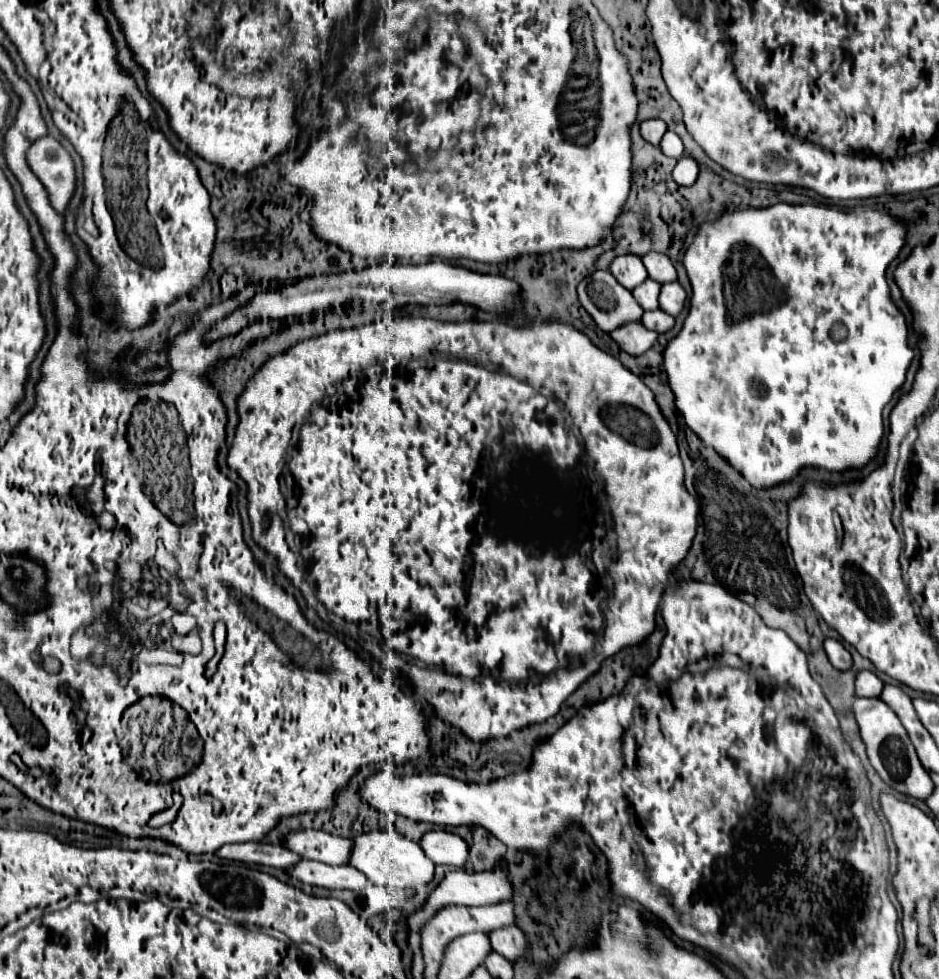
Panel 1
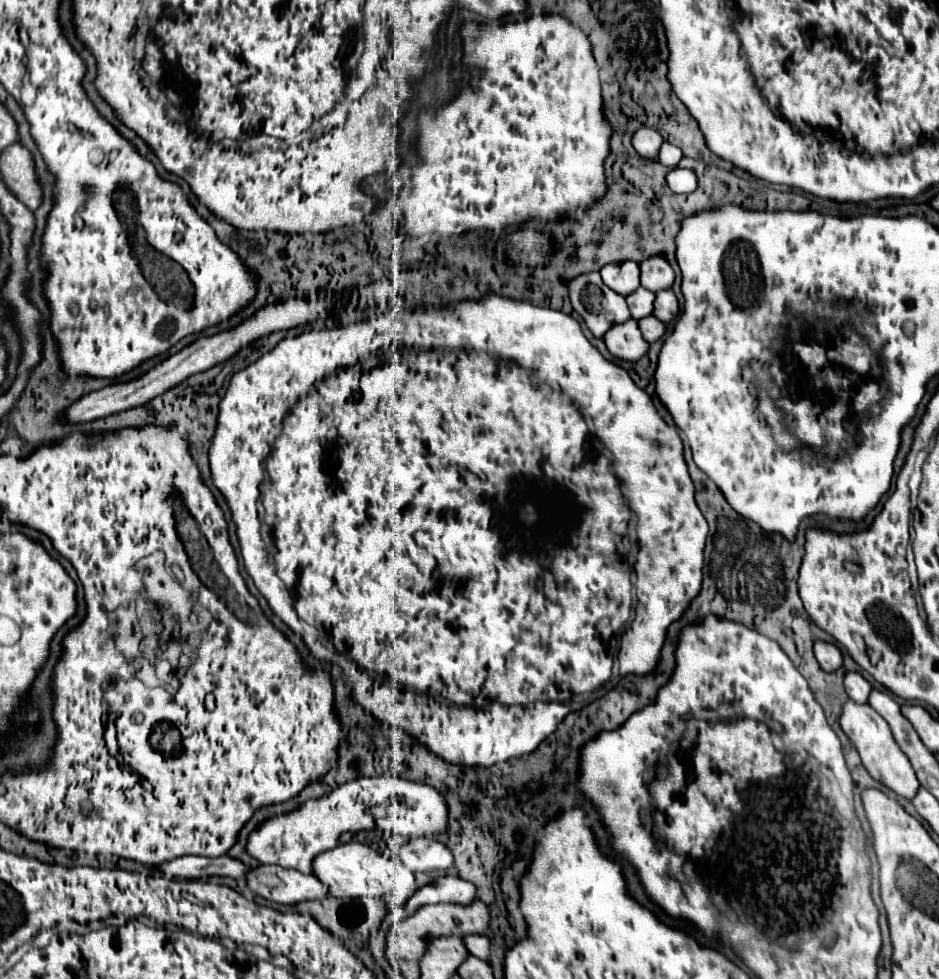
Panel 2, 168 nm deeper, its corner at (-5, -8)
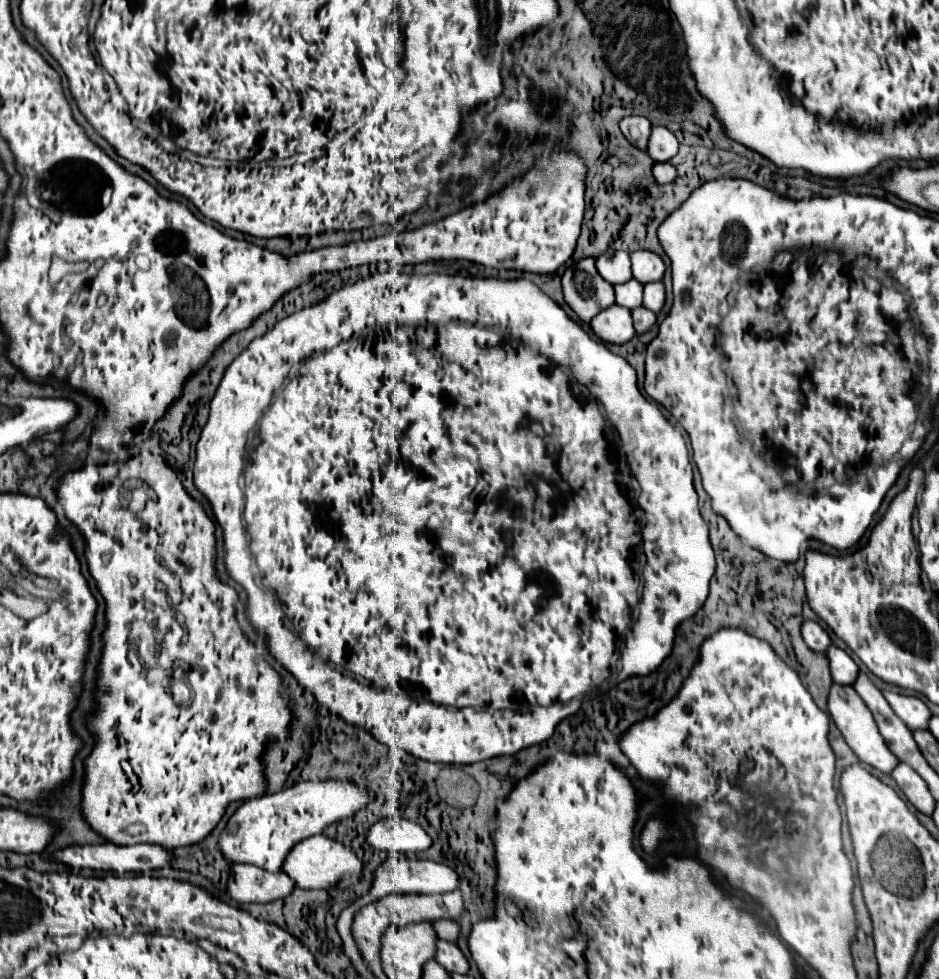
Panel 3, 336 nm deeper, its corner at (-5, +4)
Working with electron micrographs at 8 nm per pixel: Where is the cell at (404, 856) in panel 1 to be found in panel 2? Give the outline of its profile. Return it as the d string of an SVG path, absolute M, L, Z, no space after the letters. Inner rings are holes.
M349 842L339 844L333 850L321 852L311 862L313 876L321 880L327 886L327 894L333 898L363 898L363 896L385 896L389 892L395 892L397 906L401 906L409 894L415 892L415 876L411 870L407 870L399 860L389 860L385 854L373 852L373 848Z

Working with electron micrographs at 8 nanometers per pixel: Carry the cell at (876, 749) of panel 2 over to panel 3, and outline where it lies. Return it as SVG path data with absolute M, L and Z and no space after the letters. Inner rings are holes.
M833 684L831 692L829 692L829 714L831 714L833 722L839 726L839 730L843 732L845 742L851 746L851 750L857 754L857 758L861 762L865 762L885 774L893 772L893 768L899 764L899 760L893 756L893 752L889 752L889 746L885 744L883 736L877 732L873 714L869 712L869 708L865 708L865 702L861 700L861 696L857 696L857 692L853 692L853 686Z

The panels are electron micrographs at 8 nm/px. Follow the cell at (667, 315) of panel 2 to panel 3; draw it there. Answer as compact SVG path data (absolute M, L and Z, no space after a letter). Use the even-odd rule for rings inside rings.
M651 282L645 284L645 296L643 296L643 306L653 310L655 314L663 308L665 304L665 286L663 282Z

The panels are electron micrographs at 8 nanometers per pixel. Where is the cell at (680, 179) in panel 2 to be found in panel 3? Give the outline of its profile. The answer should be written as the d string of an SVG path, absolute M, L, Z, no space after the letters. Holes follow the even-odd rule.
M663 162L663 164L655 164L653 174L655 174L655 180L659 184L671 184L675 180L675 176L677 176L677 170L669 162Z

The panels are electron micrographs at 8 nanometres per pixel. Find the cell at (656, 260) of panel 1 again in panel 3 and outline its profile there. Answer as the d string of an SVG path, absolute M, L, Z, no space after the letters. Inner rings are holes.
M649 250L633 252L631 254L631 264L633 264L633 278L639 280L641 284L659 282L665 274L663 258L655 252L649 252Z

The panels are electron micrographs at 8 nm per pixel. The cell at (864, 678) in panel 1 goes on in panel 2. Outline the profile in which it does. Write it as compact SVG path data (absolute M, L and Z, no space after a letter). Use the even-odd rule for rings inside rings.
M847 672L843 680L845 680L843 684L845 684L847 696L857 704L865 704L871 692L871 684L859 672Z

